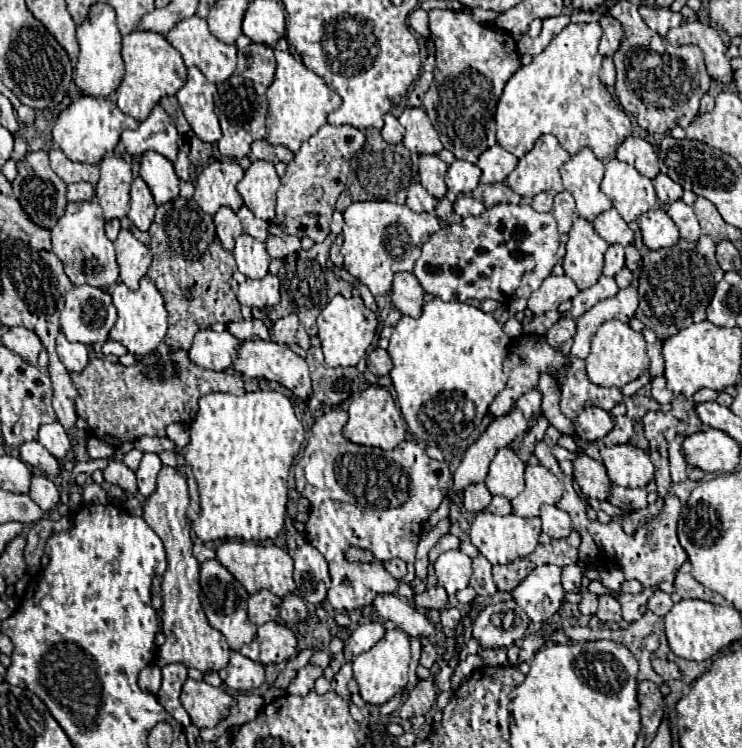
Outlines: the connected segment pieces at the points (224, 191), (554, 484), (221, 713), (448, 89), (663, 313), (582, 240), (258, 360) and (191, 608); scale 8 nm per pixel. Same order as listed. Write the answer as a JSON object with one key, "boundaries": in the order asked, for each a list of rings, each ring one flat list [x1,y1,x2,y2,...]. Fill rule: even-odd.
{"boundaries":[[[213,161,197,177,193,201,209,215,215,215,219,207,237,211,243,205,243,199,235,187,243,179,243,173,245,171,235,161]],[[527,465,525,467,525,491,511,501,513,513,519,517,537,517,539,507,545,503,555,505,561,499,561,493,563,493,563,483,549,469,545,469,543,465]],[[187,679,181,691,181,703,191,717,191,723,199,729,215,727,221,719,229,715,235,699,223,689,211,687,205,681]],[[429,11,429,31,437,47,435,79,425,93,423,109,429,115,445,149,457,159,477,163,479,155,495,145,495,107,505,83,521,67,515,39,493,25,477,23,465,11]],[[701,235,699,241,681,239,671,247,671,257,669,249,647,251,643,255,643,271,639,275,639,309,635,317,645,323,647,329,655,331,659,341,663,341,689,323,705,321,705,309,721,279,723,269,715,259,715,243,705,235],[667,319,673,323,667,325]],[[575,219,563,257,565,275,569,275,581,291,591,287,601,277,603,255,607,249,609,243,595,233,587,219]],[[241,341,239,355,237,355,233,369,237,373,245,375,247,379,261,377,261,379,277,381,283,387,287,387,295,397,303,399,305,403,311,399,311,375,309,375,307,363,305,363,305,359,295,355,287,345,279,345,273,341]],[[163,467,157,475,157,489,143,503,143,519,161,537,167,551,167,571,162,575,161,630,167,641,159,649,157,665,160,668,169,663,183,663,185,667,195,667,201,673,219,671,229,661,229,645,225,637,213,629,201,607,199,594,200,563,191,553,191,523,187,519,189,491,187,481,177,473,175,467]]]}

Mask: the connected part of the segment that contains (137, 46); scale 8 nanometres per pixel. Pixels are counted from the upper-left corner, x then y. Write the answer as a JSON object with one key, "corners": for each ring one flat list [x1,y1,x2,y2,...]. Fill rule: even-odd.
{"corners":[[133,31,123,37,123,61,125,77,117,89,117,105,123,113,131,115,137,121,145,121,149,111,165,95,175,95,187,79,187,67,181,53,167,43,167,39,153,31]]}

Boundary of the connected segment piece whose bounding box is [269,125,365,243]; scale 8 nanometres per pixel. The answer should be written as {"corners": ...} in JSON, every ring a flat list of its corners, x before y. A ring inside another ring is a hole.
{"corners":[[323,125,309,141,305,141,291,163,287,163,287,173,281,179,277,191,277,215,269,223,271,235,295,235,311,237,315,243,329,235,331,215,335,203,345,189,349,175,349,161,365,143,365,133,351,125]]}

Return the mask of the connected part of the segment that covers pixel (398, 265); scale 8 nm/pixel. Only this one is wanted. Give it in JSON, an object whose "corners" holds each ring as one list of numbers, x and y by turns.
{"corners":[[389,201,351,203,345,209,343,217,343,269,347,269,355,279,367,285,373,297,387,295,391,291,391,281,397,271,413,271,413,265,421,255,421,245,441,229,437,217,429,213,413,213,407,205]]}

